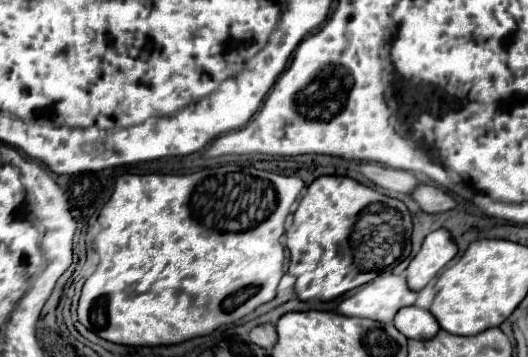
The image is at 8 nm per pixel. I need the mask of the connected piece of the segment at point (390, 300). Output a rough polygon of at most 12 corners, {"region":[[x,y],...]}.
{"region":[[379,275],[337,313],[389,323],[417,293],[403,275]]}

